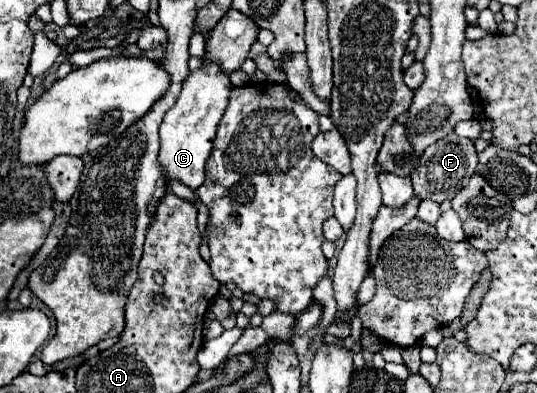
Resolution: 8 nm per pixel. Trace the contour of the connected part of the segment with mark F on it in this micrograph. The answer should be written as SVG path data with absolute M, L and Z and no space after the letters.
M451 132L449 136L435 142L423 152L419 166L411 174L415 196L419 196L419 200L433 200L439 204L443 200L453 200L457 196L457 186L459 190L463 190L469 178L475 174L475 168L477 168L477 152L475 152L473 140L459 138L457 134Z

